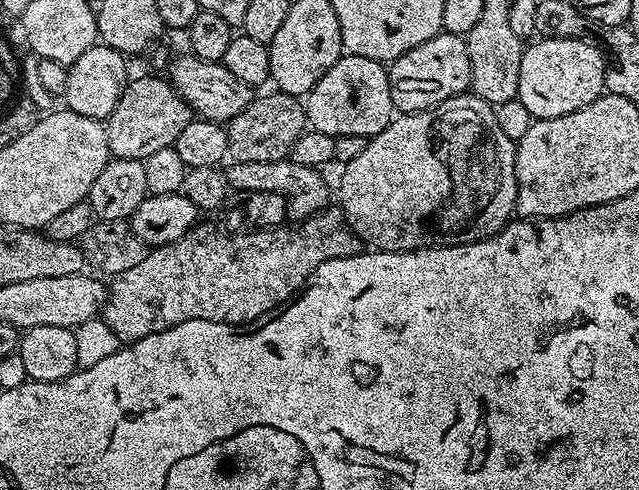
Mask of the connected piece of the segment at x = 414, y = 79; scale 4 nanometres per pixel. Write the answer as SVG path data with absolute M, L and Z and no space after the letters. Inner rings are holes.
M440 33L425 44L417 44L390 63L387 71L389 92L396 111L411 114L414 110L428 110L450 98L464 93L471 84L467 40L462 34Z

